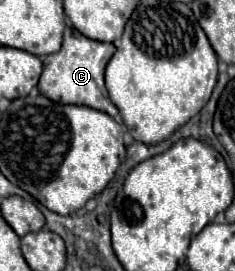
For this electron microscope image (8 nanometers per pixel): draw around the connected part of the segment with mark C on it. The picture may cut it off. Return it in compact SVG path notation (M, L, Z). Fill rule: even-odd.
M66 27L62 49L56 51L56 53L52 53L52 55L46 55L42 59L44 71L40 75L38 91L44 97L48 97L48 99L52 99L56 103L86 105L86 107L104 111L110 117L116 117L118 109L110 101L108 91L104 87L104 69L106 69L110 57L114 55L114 51L116 51L114 43L102 43L102 41L88 39L80 31L76 31L74 27Z

